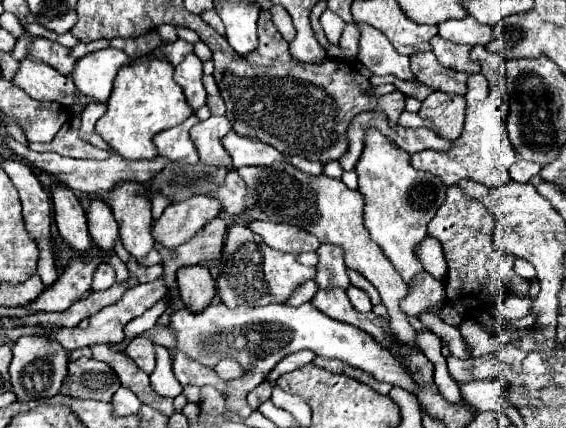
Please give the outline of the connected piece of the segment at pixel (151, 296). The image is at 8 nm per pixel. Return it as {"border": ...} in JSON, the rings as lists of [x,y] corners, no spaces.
{"border":[[[161,276],[161,278],[153,280],[153,282],[147,282],[147,284],[139,284],[139,286],[135,286],[135,288],[129,288],[119,302],[115,302],[115,304],[103,308],[101,312],[97,312],[97,316],[93,316],[93,318],[89,320],[89,322],[91,322],[89,328],[79,328],[79,326],[75,326],[75,328],[61,328],[61,330],[55,330],[55,332],[51,332],[51,334],[47,334],[47,336],[53,338],[53,340],[61,338],[61,346],[63,346],[65,350],[69,350],[69,352],[75,350],[75,348],[83,348],[83,346],[91,346],[91,344],[101,344],[101,342],[105,342],[105,344],[107,344],[107,342],[111,342],[111,344],[123,342],[123,326],[125,326],[129,320],[141,316],[145,310],[149,310],[153,304],[157,304],[157,302],[163,300],[165,296],[167,296],[167,286],[165,286],[165,280],[163,280],[163,276]]]}

